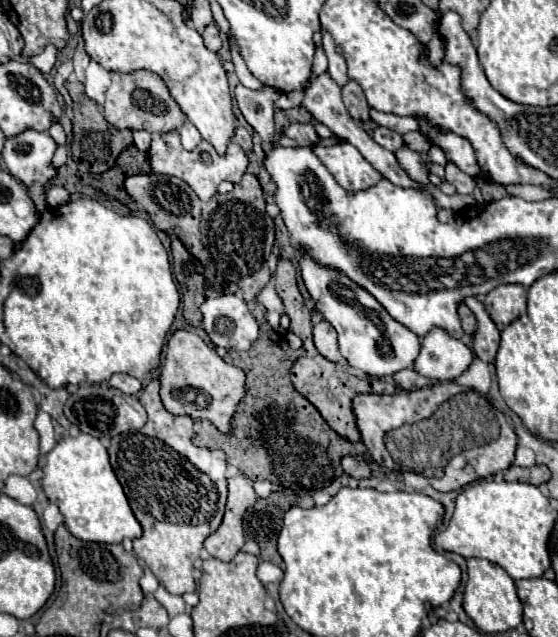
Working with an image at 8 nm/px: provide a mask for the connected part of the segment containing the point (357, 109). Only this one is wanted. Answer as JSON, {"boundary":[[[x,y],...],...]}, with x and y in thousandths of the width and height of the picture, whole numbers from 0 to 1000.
{"boundary":[[[624,127],[624,133],[613,140],[613,159],[634,190],[659,193],[663,190],[663,171],[652,155],[652,146],[645,143],[645,133],[638,127]]]}

